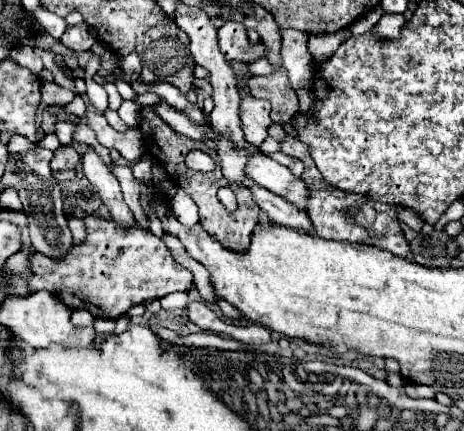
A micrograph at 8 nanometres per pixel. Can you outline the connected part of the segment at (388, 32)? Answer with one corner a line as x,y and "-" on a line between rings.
385,12
383,18
377,24
377,32
385,38
399,38
399,30
405,24
405,16
403,14
393,14
393,12

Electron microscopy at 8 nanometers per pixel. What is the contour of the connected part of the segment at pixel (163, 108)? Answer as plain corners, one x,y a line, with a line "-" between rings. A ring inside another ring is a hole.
165,102
157,104
155,110
157,110
157,114
159,114
173,130
177,130
179,134
183,134
183,136
187,136
187,138
191,138
191,140
203,140
203,138
215,140
215,138
217,138
217,134
215,134
211,128
205,128
205,126
199,126
199,124
191,122
185,114
175,112
175,110
173,110
169,104
165,104

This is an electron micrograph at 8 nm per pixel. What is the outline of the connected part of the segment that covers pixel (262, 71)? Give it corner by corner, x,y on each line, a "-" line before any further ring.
265,58
247,64
247,67
249,72
253,75
269,75
274,70
273,66
269,64

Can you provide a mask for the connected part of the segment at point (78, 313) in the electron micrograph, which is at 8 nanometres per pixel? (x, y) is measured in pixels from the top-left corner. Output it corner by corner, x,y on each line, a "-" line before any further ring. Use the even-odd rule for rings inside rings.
75,310
71,314
71,324
75,324
75,326
93,326
95,318
91,314
87,314
87,310

